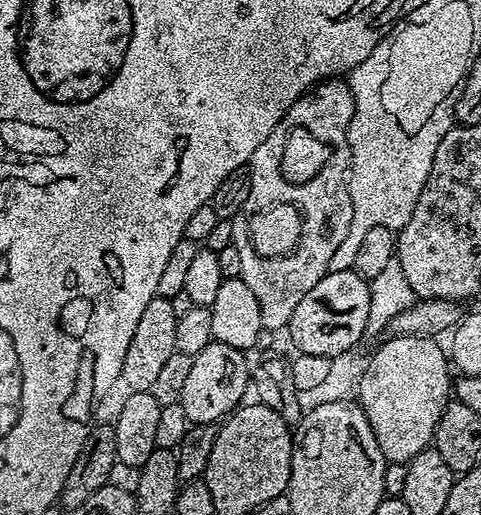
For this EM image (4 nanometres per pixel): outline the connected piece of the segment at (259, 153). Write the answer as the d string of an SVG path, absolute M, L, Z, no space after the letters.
M320 80L307 90L278 120L278 124L254 148L254 156L248 161L246 173L250 180L250 196L247 209L255 212L274 205L292 205L301 218L301 236L295 249L281 258L264 258L251 246L247 221L240 220L232 227L232 245L238 248L238 256L242 260L240 278L254 292L258 300L258 312L262 312L264 330L283 331L288 321L294 316L294 308L302 301L302 296L322 280L322 276L330 270L330 259L342 240L346 240L346 232L350 232L352 223L352 201L348 191L348 171L352 153L348 147L348 125L354 116L354 96L352 87L344 80Z

